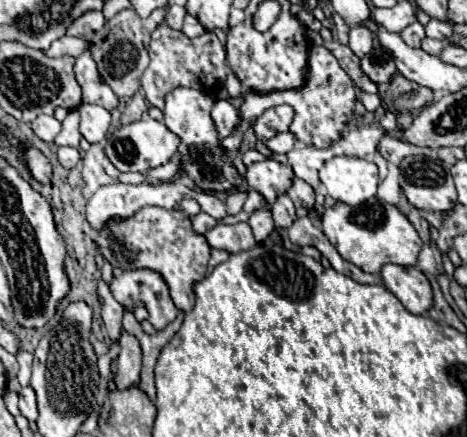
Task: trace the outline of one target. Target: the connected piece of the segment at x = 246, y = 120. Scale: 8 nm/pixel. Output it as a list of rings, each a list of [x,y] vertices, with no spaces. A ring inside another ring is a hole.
[[[310,46],[304,84],[300,88],[272,90],[272,92],[264,92],[264,94],[254,92],[254,90],[246,90],[244,98],[242,98],[242,104],[240,104],[240,124],[236,126],[236,130],[230,136],[220,138],[220,148],[226,154],[238,150],[242,140],[244,140],[244,134],[252,126],[252,122],[266,108],[272,108],[272,106],[278,106],[278,104],[290,104],[294,108],[294,112],[296,112],[296,116],[294,116],[294,136],[298,140],[302,140],[306,144],[312,144],[316,148],[326,148],[326,146],[330,146],[332,142],[336,142],[340,138],[342,126],[352,120],[354,100],[356,100],[354,82],[340,68],[334,54],[330,50],[326,50],[324,46]]]

